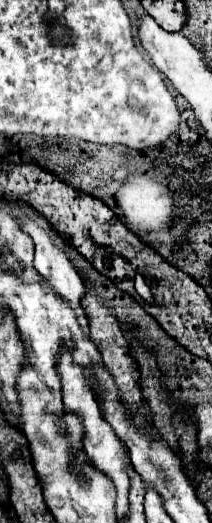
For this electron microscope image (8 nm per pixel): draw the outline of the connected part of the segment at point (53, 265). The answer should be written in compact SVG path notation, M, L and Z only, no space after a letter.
M22 222L20 228L34 240L34 246L36 246L34 268L38 270L38 274L44 280L50 280L50 286L54 288L54 292L58 292L58 296L62 296L70 304L70 308L74 308L74 312L78 312L78 322L82 324L82 328L88 328L88 320L86 320L84 308L80 304L86 290L84 290L82 278L78 276L76 268L72 266L72 262L66 258L64 252L60 252L54 246L50 236L40 226Z

